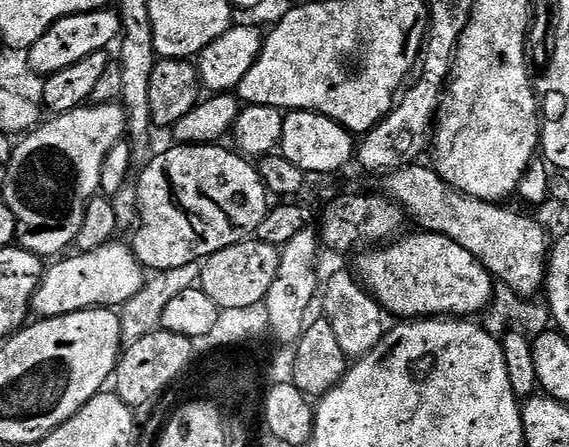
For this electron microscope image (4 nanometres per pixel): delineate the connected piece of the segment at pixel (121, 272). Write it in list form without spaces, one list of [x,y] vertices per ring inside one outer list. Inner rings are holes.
[[[110,242],[92,252],[76,251],[74,255],[68,260],[56,259],[56,264],[44,271],[31,300],[30,311],[36,317],[68,316],[71,312],[85,312],[92,308],[115,310],[143,289],[145,269],[135,257],[135,249],[130,243]]]

